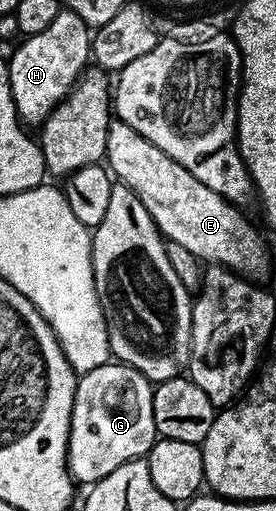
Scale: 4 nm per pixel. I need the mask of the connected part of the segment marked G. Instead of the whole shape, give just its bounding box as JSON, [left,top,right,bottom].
[67,363,156,487]

